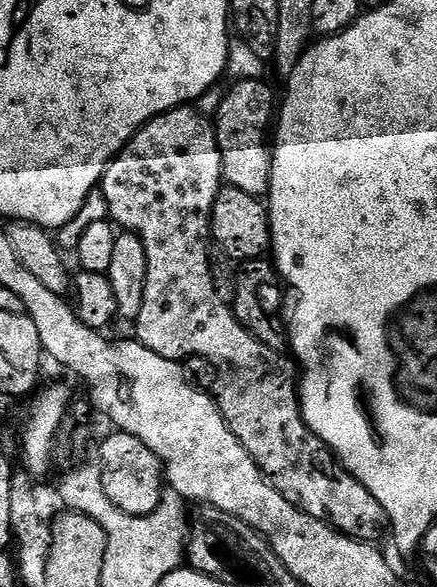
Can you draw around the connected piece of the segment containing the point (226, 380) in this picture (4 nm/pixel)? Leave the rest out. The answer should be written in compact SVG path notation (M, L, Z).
M189 104L176 106L174 110L168 110L151 119L143 129L135 132L133 139L109 161L99 183L103 200L107 200L109 218L122 231L139 236L139 240L143 240L143 248L147 252L147 284L143 288L143 308L139 308L139 316L135 320L135 326L137 326L137 334L135 334L136 341L141 342L147 348L158 351L164 358L175 358L178 360L202 358L203 360L207 360L211 364L211 368L215 368L215 380L213 381L211 393L217 403L219 412L223 416L227 428L231 428L235 440L239 440L239 444L243 444L243 448L249 453L251 460L255 460L255 464L261 469L262 475L267 479L269 485L276 488L297 510L307 512L307 516L315 516L315 520L329 523L340 534L346 534L348 538L357 538L360 542L376 543L378 541L376 538L381 538L384 534L386 537L387 534L387 519L383 504L379 504L379 500L375 500L375 496L371 496L371 492L367 492L367 488L363 488L363 484L354 474L350 474L348 470L338 465L337 456L330 450L329 445L315 432L311 432L311 428L305 422L305 417L301 415L298 367L288 357L285 359L284 357L286 355L282 351L272 350L264 346L234 316L230 303L219 300L214 271L209 271L209 246L211 247L209 217L213 215L213 205L223 185L223 179L221 177L221 153L219 152L217 132L214 123L210 119L208 122L199 111L193 109L197 108Z

